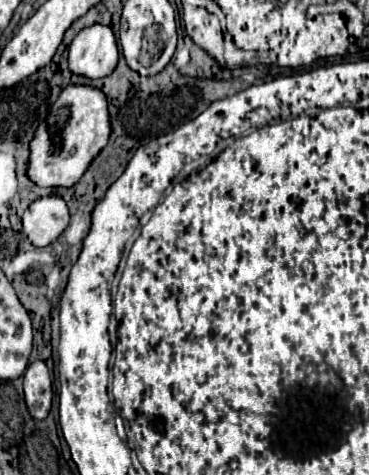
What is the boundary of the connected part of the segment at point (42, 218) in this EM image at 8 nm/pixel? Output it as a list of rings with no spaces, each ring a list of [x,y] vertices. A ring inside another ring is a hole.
[[[50,195],[36,199],[22,215],[24,233],[34,247],[46,247],[68,227],[70,213],[62,197]]]

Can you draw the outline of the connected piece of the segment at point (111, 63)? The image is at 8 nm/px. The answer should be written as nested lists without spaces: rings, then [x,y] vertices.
[[[94,23],[80,29],[68,47],[70,71],[90,79],[106,77],[118,63],[116,37],[110,27]]]

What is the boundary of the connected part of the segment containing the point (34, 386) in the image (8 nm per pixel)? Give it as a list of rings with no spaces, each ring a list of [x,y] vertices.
[[[42,361],[28,365],[24,373],[24,397],[34,419],[46,419],[52,407],[52,379]]]

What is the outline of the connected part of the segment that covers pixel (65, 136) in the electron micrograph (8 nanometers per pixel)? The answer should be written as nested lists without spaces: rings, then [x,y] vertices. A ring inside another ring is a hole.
[[[74,83],[66,85],[60,91],[58,99],[50,105],[46,119],[34,131],[34,139],[30,141],[30,147],[28,147],[28,153],[30,153],[28,167],[26,167],[28,179],[36,183],[38,187],[68,187],[70,189],[72,185],[80,181],[80,177],[84,175],[92,159],[106,147],[110,133],[112,133],[112,127],[110,127],[106,95],[92,85],[74,85]]]

